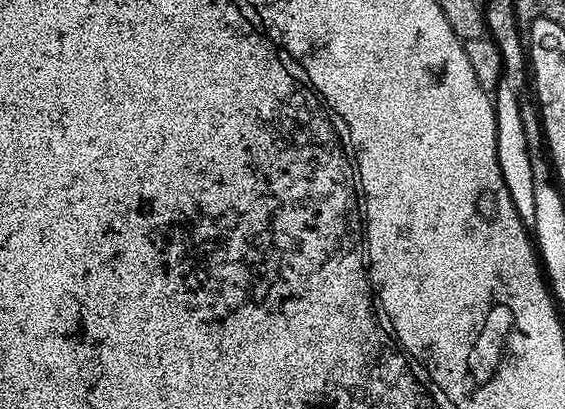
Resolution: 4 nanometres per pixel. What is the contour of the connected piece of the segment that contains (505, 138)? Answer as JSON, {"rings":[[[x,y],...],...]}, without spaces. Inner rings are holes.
{"rings":[[[502,58],[503,72],[500,82],[494,93],[494,110],[497,118],[497,146],[496,154],[499,156],[500,172],[503,174],[503,182],[511,195],[511,204],[515,204],[515,210],[519,212],[521,222],[531,226],[535,220],[535,176],[529,151],[531,143],[527,140],[527,132],[523,132],[523,107],[521,107],[521,89],[527,86],[527,70],[509,70],[509,58]]]}

